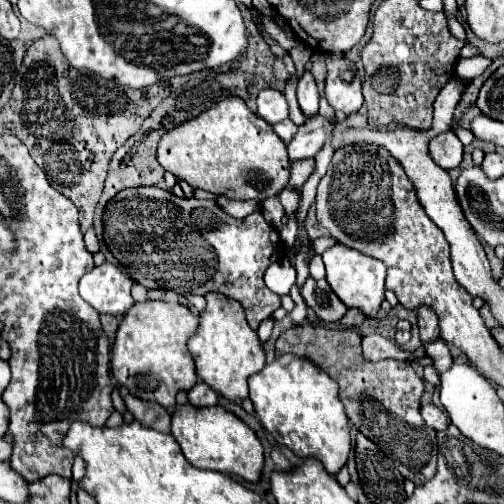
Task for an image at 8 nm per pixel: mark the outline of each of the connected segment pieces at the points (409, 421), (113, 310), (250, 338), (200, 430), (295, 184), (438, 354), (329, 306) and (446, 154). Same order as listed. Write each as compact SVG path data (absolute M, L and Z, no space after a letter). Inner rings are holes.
M298 325L288 331L284 331L276 341L276 355L294 353L298 357L304 357L318 365L322 371L326 371L338 385L340 385L340 399L346 407L346 415L352 425L356 425L358 431L362 431L368 439L376 441L376 445L394 461L396 469L404 475L404 479L414 481L416 485L426 483L436 473L436 431L428 427L420 415L420 399L424 393L424 381L416 375L410 361L394 361L384 359L370 363L362 357L360 347L360 335L354 329L324 329L324 327L312 327L312 325Z
M102 263L80 279L82 299L100 315L124 315L134 305L130 287L132 279L126 275L126 271L112 263Z
M208 293L206 295L206 309L200 315L200 327L196 335L188 341L188 349L194 357L196 371L200 379L212 387L216 393L220 393L228 401L242 401L248 397L248 377L258 373L266 365L266 355L262 349L262 343L248 327L248 321L244 319L244 309L240 303L220 295L220 293Z
M176 407L172 413L172 435L178 441L184 457L198 469L212 469L226 475L242 477L248 483L258 483L264 467L262 443L254 435L254 431L240 421L236 415L222 407Z
M304 159L304 161L292 163L288 187L290 187L290 189L300 189L312 173L314 173L314 159Z
M436 339L432 343L428 343L426 353L432 359L432 367L438 371L438 375L442 375L444 371L448 371L448 367L452 367L452 357L450 351L446 347L446 343L442 339Z
M308 277L300 289L306 305L316 313L316 317L320 321L338 321L340 317L344 317L346 309L344 303L334 295L334 291L330 289L330 285L326 283L326 279L312 279Z
M446 131L430 139L428 151L432 159L438 163L438 167L444 167L446 171L456 169L462 163L462 143L452 131Z

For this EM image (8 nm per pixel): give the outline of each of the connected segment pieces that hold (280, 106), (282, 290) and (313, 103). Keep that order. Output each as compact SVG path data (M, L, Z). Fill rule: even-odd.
M262 89L258 95L258 115L270 125L276 125L288 117L286 97L278 89Z
M272 263L264 273L264 283L278 295L288 295L292 283L296 283L296 271L290 263Z
M306 71L304 77L298 81L296 95L298 95L298 105L306 117L312 117L318 113L318 89L310 71Z

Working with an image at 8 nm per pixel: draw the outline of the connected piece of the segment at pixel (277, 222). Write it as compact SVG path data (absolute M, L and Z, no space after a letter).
M276 196L269 197L262 202L262 214L266 222L275 230L282 229L282 217L285 211Z

